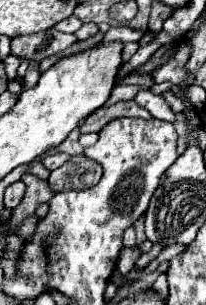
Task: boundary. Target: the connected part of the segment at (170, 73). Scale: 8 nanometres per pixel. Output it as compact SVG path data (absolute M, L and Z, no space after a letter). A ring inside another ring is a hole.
M182 40L176 56L174 56L170 62L162 64L160 68L156 68L156 70L152 72L152 78L156 80L156 84L166 82L166 80L172 82L172 84L180 84L180 82L186 78L186 74L184 74L184 62L188 60L188 54L190 54L190 48L188 48L186 42Z

